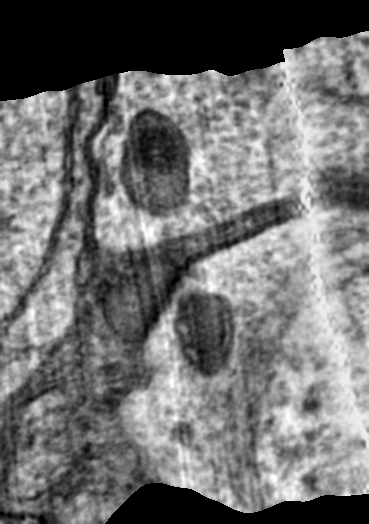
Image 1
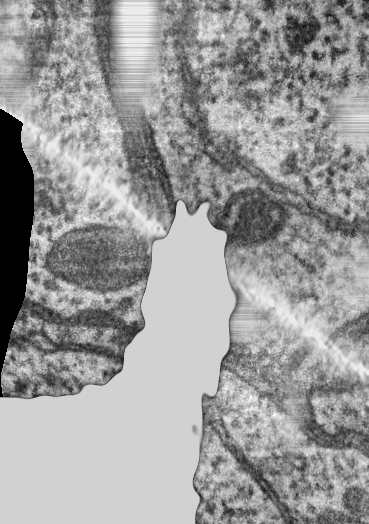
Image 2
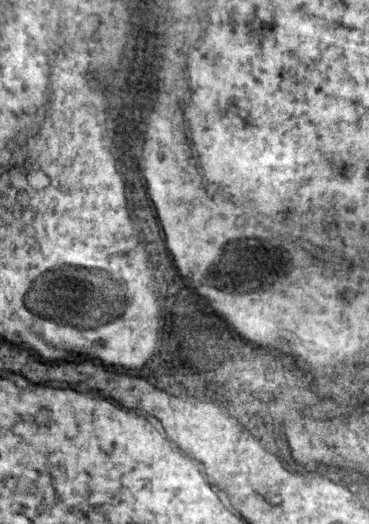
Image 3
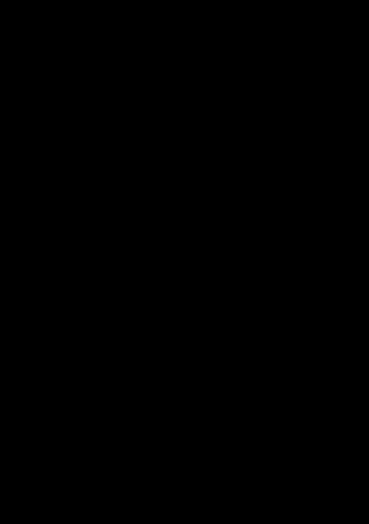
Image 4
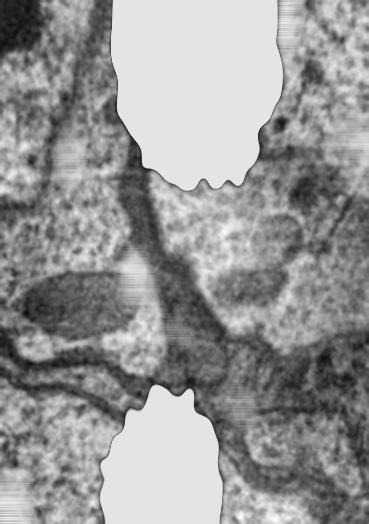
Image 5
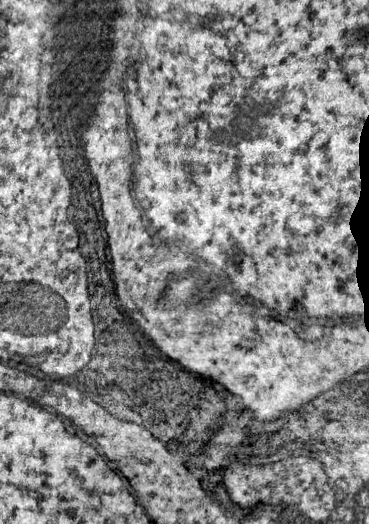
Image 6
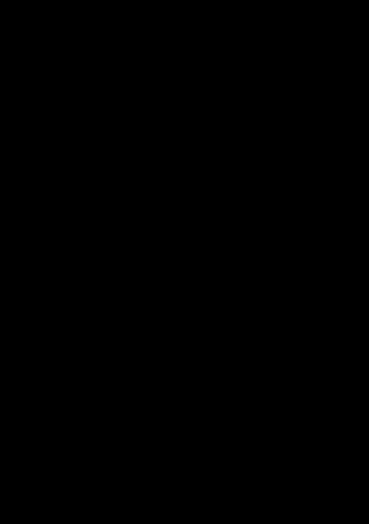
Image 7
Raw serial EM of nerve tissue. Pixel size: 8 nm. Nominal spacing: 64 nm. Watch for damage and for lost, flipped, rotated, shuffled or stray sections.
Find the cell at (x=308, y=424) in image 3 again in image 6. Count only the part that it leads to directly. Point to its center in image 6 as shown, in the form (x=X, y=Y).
(x=297, y=481)

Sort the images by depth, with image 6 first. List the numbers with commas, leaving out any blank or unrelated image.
6, 2, 3, 1, 5

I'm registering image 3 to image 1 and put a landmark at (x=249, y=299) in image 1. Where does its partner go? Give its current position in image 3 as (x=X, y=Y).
(x=231, y=219)

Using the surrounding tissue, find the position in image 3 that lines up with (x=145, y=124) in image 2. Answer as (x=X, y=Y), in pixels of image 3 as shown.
(x=140, y=172)

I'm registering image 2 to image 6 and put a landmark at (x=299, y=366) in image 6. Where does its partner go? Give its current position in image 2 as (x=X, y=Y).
(x=361, y=284)

